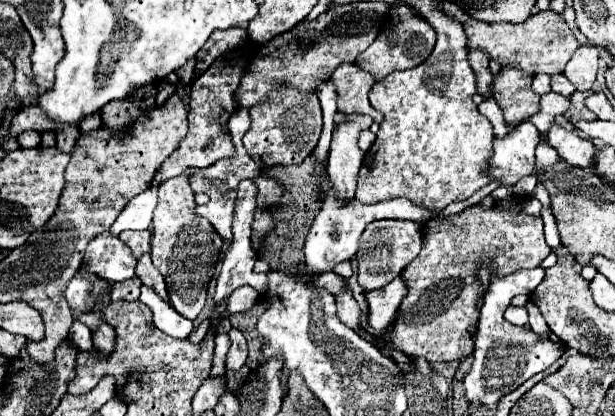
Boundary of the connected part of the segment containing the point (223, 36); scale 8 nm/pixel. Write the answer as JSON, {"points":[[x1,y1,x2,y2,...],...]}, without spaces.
{"points":[[232,27,226,30,215,30,202,47,202,51,198,51,196,71,204,73,218,57,230,53,234,47,240,47,246,39,248,39,246,29]]}

